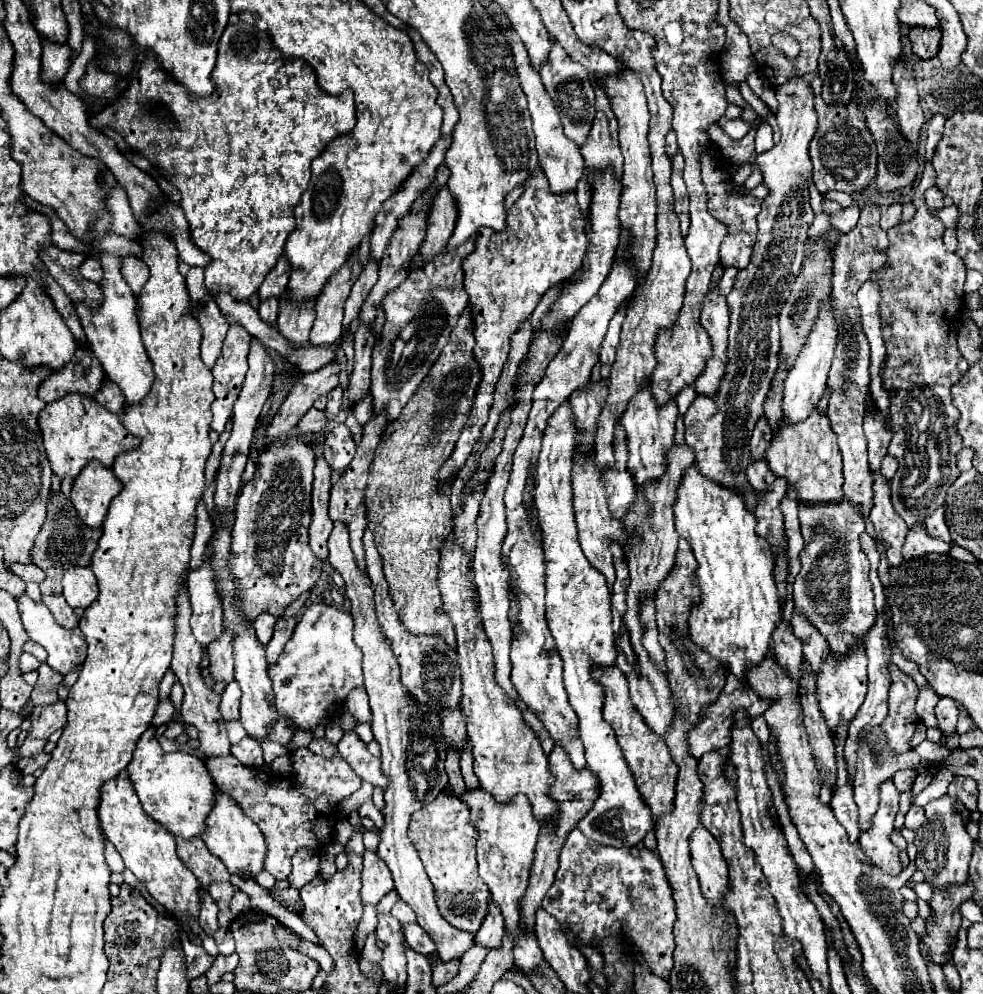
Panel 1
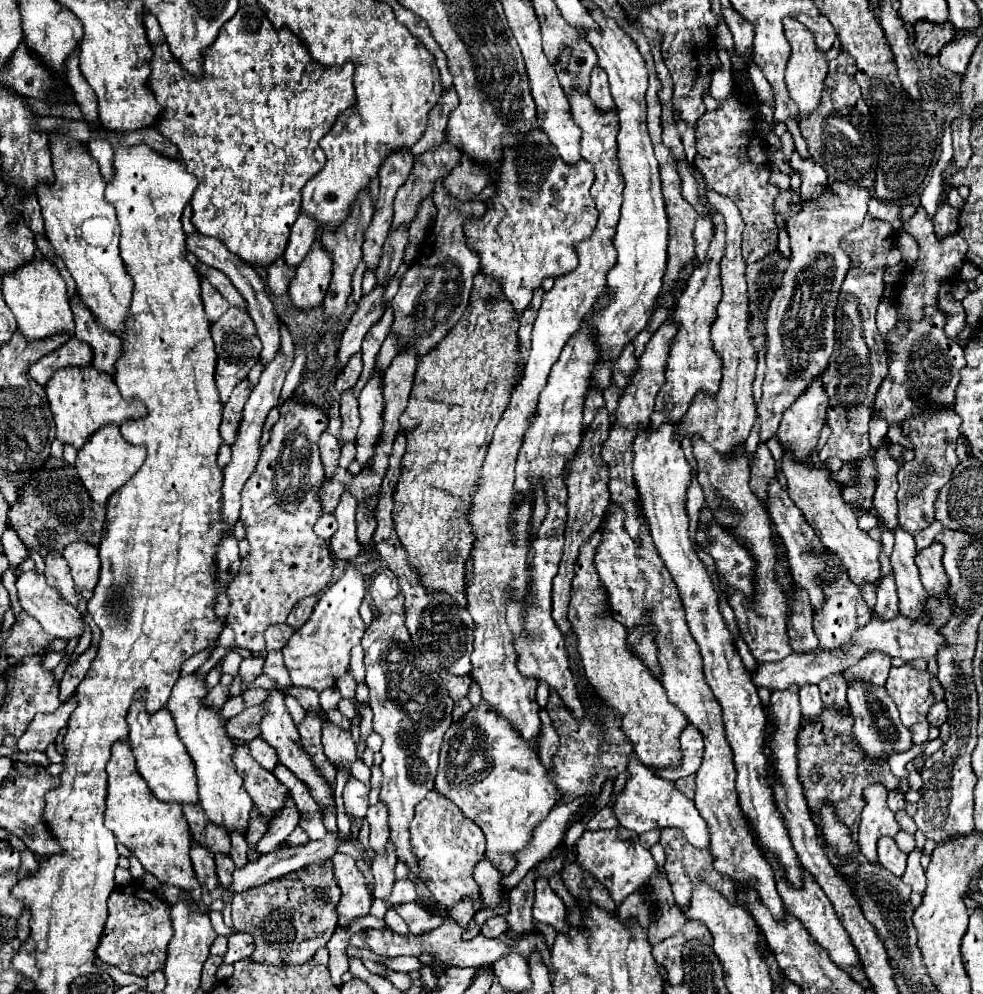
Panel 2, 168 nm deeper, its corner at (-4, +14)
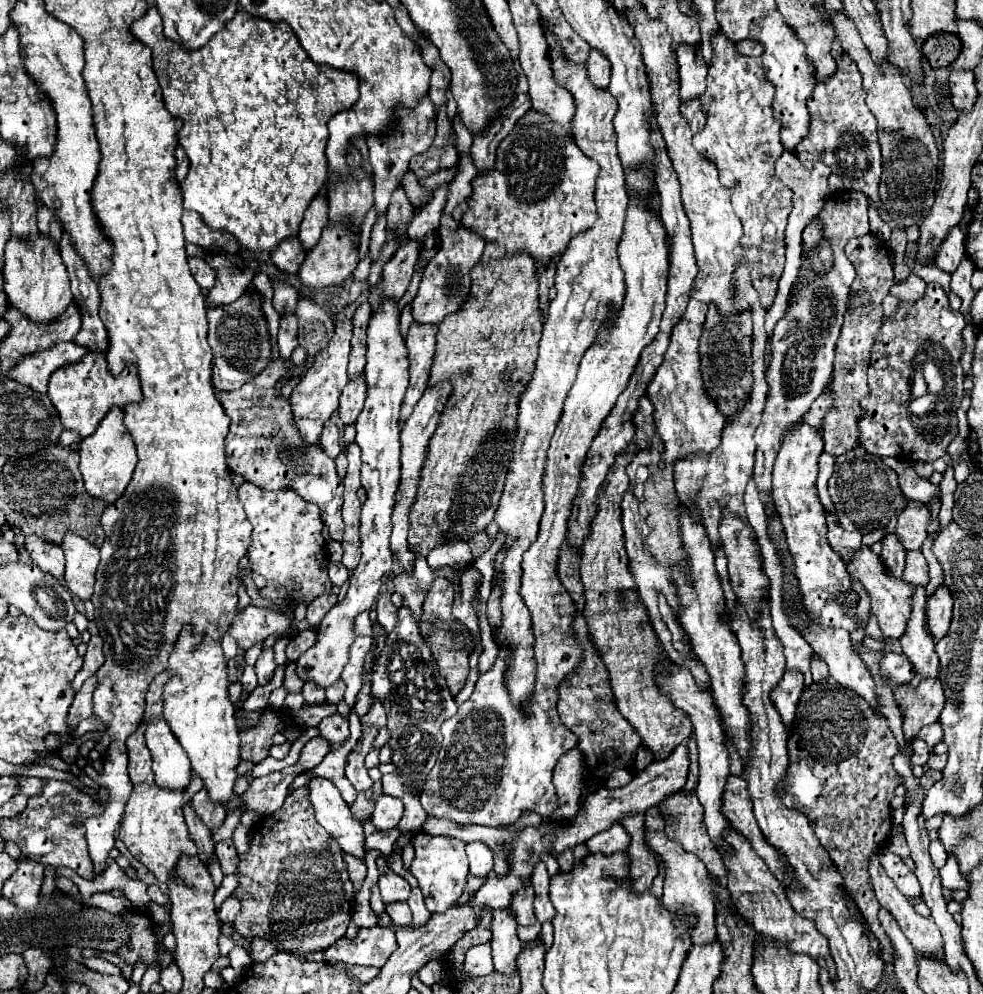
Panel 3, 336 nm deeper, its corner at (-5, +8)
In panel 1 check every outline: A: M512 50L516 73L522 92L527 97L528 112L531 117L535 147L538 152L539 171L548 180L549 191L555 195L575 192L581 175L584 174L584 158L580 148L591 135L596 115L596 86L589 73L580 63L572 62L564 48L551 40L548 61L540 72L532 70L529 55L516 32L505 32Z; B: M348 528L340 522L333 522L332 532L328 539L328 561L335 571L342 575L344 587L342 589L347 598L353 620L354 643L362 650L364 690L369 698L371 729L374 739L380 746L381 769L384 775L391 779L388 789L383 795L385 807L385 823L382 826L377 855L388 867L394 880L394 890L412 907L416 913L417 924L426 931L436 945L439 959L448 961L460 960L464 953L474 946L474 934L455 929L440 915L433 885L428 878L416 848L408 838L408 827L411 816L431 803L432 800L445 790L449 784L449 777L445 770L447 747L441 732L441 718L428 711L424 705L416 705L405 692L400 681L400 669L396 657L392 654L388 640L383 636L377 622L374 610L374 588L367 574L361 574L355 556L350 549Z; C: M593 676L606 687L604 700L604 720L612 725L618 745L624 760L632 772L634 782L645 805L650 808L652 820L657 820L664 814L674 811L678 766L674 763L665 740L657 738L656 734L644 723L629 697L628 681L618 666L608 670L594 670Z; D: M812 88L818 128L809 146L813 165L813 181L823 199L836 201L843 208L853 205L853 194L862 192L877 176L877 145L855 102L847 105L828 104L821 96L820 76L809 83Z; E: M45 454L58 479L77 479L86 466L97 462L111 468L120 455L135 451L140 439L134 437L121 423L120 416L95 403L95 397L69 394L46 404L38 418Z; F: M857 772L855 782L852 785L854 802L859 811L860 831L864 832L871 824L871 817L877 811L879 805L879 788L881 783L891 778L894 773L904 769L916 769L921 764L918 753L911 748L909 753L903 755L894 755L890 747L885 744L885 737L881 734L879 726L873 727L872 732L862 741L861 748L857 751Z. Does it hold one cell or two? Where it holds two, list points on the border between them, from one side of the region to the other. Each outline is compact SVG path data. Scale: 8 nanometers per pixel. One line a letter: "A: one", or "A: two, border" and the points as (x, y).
A: two, border (539, 72), (541, 83), (549, 94), (559, 115), (563, 133), (579, 148)
B: one
C: one
D: two, border (821, 193), (834, 189), (848, 192), (851, 195)
E: one
F: one

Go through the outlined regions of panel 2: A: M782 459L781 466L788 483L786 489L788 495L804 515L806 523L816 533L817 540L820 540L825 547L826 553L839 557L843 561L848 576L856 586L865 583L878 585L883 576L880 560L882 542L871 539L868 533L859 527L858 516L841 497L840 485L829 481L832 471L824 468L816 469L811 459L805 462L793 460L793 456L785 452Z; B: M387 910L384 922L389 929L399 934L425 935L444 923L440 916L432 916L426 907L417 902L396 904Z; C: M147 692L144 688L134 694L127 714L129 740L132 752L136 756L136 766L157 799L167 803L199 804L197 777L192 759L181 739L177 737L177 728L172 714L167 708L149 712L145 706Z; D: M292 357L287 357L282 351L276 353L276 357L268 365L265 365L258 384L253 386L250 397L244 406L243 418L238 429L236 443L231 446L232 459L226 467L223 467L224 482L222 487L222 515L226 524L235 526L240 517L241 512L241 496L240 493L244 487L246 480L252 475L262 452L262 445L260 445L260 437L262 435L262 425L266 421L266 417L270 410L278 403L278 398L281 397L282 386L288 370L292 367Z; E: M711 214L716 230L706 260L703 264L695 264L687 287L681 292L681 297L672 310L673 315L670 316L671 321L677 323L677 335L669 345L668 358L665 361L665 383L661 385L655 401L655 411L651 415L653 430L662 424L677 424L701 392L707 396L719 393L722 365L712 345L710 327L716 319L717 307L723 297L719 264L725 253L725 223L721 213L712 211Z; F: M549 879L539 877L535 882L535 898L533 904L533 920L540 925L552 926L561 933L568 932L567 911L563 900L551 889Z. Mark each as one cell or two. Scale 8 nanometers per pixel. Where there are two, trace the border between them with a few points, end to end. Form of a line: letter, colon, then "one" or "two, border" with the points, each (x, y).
A: one
B: two, border (392, 906), (393, 910), (407, 925), (409, 932)
C: one
D: one
E: one
F: one

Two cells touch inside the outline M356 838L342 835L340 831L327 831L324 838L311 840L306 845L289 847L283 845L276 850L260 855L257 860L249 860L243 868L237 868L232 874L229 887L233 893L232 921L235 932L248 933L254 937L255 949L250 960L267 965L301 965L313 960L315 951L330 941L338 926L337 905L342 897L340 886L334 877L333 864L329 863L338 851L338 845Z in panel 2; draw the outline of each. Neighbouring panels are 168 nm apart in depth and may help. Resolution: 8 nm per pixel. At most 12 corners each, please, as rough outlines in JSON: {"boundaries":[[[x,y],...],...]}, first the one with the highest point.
{"boundaries":[[[340,831],[306,845],[249,860],[232,874],[233,894],[265,885],[304,866],[330,862],[338,845],[356,838]],[[328,862],[233,894],[250,960],[313,960],[339,927]]]}

